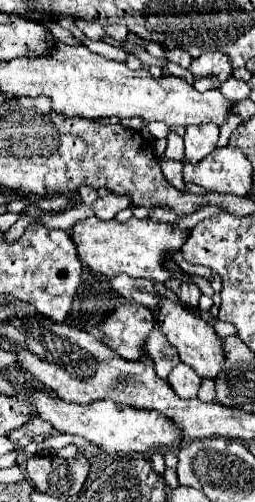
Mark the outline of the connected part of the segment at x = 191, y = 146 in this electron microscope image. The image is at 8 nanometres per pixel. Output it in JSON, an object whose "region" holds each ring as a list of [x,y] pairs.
{"region":[[[205,123],[205,125],[191,125],[183,137],[185,141],[185,161],[201,161],[211,151],[215,151],[219,139],[219,127]]]}

